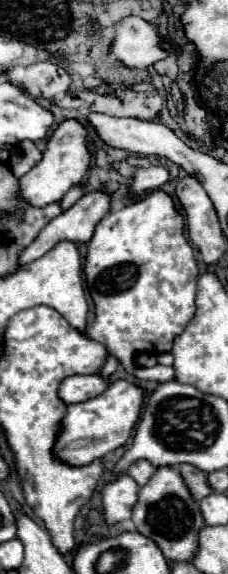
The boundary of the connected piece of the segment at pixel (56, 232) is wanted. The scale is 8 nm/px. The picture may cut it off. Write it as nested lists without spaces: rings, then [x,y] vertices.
[[[94,191],[94,193],[84,195],[82,199],[76,201],[76,205],[72,205],[68,211],[60,213],[58,217],[54,217],[54,219],[38,233],[38,237],[20,253],[18,265],[26,265],[26,263],[32,263],[32,261],[40,259],[40,257],[46,255],[52,247],[56,247],[60,241],[88,243],[90,237],[92,237],[92,233],[94,233],[94,227],[96,227],[98,221],[108,213],[108,207],[110,207],[110,197],[108,197],[104,191]]]

